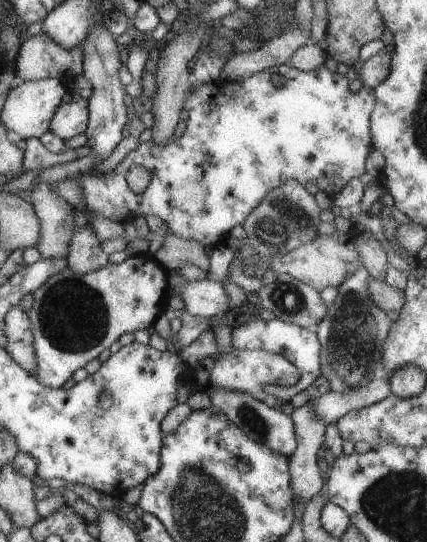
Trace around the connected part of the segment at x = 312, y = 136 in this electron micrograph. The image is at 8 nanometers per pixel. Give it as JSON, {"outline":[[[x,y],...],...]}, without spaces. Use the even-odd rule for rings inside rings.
{"outline":[[[287,63],[284,65],[274,65],[273,67],[268,67],[267,69],[261,70],[260,72],[248,75],[243,81],[220,81],[220,82],[217,81],[217,82],[208,82],[208,83],[195,82],[194,86],[186,93],[186,98],[183,100],[183,108],[187,110],[188,117],[185,120],[184,131],[182,132],[182,134],[180,134],[180,136],[178,136],[178,138],[176,138],[176,140],[174,140],[173,138],[170,138],[170,140],[167,143],[162,143],[161,145],[152,143],[152,140],[139,141],[136,148],[127,152],[124,155],[124,157],[122,157],[122,160],[120,160],[120,162],[118,162],[118,164],[116,164],[115,168],[112,168],[112,170],[96,173],[94,169],[90,168],[90,169],[85,170],[83,173],[77,174],[73,179],[76,180],[76,182],[78,183],[78,186],[80,186],[81,188],[81,194],[82,194],[81,198],[82,200],[84,200],[85,210],[89,212],[88,214],[90,216],[92,216],[92,214],[100,215],[100,216],[103,216],[104,218],[107,218],[108,220],[118,221],[119,223],[124,223],[125,221],[132,222],[132,220],[136,218],[137,216],[142,216],[144,218],[146,215],[154,215],[154,216],[157,216],[160,220],[162,220],[162,222],[165,222],[167,224],[167,227],[169,228],[170,233],[173,233],[177,237],[180,237],[183,239],[195,240],[198,243],[202,243],[204,247],[211,248],[212,246],[214,246],[214,244],[222,241],[222,238],[224,238],[228,234],[228,231],[230,230],[230,228],[232,228],[233,226],[236,226],[236,224],[241,225],[242,221],[246,218],[246,216],[250,214],[250,211],[263,199],[263,197],[266,196],[266,193],[269,190],[279,187],[281,184],[284,184],[287,180],[295,180],[296,182],[299,182],[301,185],[306,184],[306,182],[312,182],[316,184],[316,186],[318,187],[318,190],[322,190],[322,192],[325,192],[327,196],[332,198],[342,188],[342,186],[344,186],[344,184],[346,184],[346,182],[350,180],[350,178],[359,177],[365,171],[365,158],[367,157],[367,154],[369,153],[369,150],[371,149],[371,140],[370,140],[370,133],[369,133],[369,116],[374,106],[374,99],[375,99],[375,96],[373,95],[373,89],[362,85],[358,90],[356,90],[356,92],[351,92],[350,89],[348,89],[348,79],[346,79],[346,75],[341,75],[336,72],[331,72],[330,70],[326,69],[324,65],[319,66],[318,68],[315,68],[309,71],[301,71],[301,70],[298,70],[297,68],[290,66],[290,64]],[[272,74],[278,74],[278,76],[280,76],[281,78],[280,86],[275,86],[274,84],[272,84]],[[130,166],[144,166],[144,168],[146,168],[146,170],[151,173],[148,186],[142,193],[135,194],[134,192],[132,192],[132,190],[130,190],[128,185],[126,185],[126,171],[128,170],[128,168],[130,168]],[[188,178],[190,178],[190,180],[198,180],[198,184],[204,184],[204,190],[202,190],[202,196],[198,196],[198,194],[194,194],[194,196],[190,196],[190,200],[192,200],[192,202],[190,202],[190,206],[188,206],[188,196],[184,196],[184,194],[182,194],[182,186],[184,186],[184,182],[186,182]]]}

